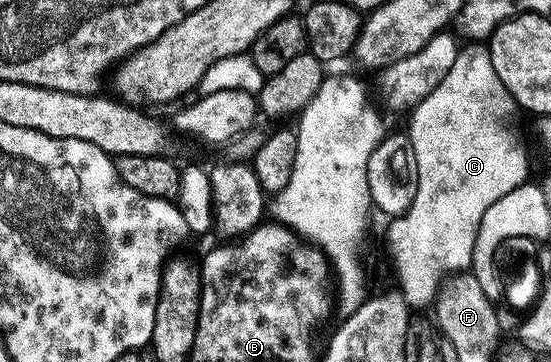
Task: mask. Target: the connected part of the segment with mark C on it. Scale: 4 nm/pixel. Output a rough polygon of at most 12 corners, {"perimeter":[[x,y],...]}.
{"perimeter":[[459,52],[413,110],[418,190],[386,241],[407,305],[470,269],[527,184],[516,106]]}

